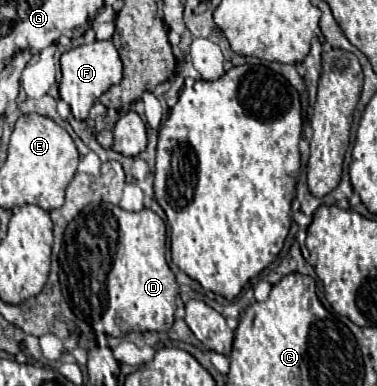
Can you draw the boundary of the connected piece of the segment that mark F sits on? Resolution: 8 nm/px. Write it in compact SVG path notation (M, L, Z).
M94 41L94 43L80 45L76 49L70 49L70 51L62 53L60 67L62 67L60 97L62 97L62 101L66 101L70 105L72 115L76 119L86 119L94 101L100 99L100 95L106 89L120 83L120 79L122 79L122 61L120 61L118 49L112 45L112 41Z

